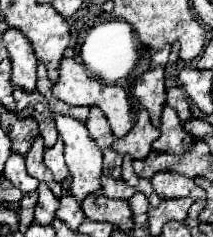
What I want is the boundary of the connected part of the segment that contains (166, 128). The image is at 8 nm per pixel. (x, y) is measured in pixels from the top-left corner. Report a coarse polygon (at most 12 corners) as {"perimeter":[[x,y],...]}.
{"perimeter":[[165,106],[155,152],[183,154],[193,136],[183,130],[177,112]]}

